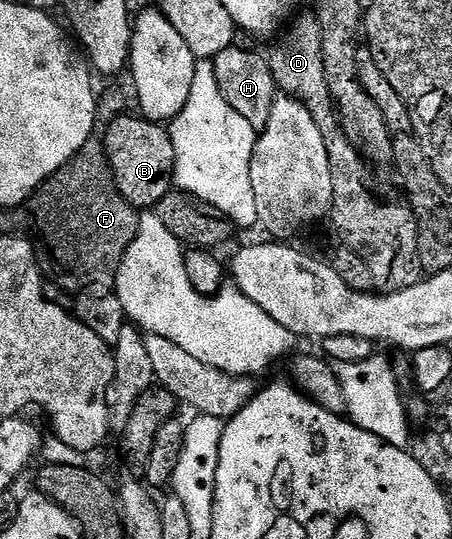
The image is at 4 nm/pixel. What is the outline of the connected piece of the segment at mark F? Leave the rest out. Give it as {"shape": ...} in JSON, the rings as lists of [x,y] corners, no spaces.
{"shape":[[[84,140],[81,151],[73,155],[73,159],[65,162],[48,181],[39,186],[26,201],[19,213],[19,225],[28,234],[36,233],[43,242],[38,242],[37,253],[41,258],[41,268],[55,285],[63,289],[78,291],[89,287],[89,283],[113,279],[121,267],[121,259],[125,259],[125,251],[129,251],[129,243],[137,239],[140,210],[130,205],[121,195],[107,158],[107,148],[102,140]]]}

